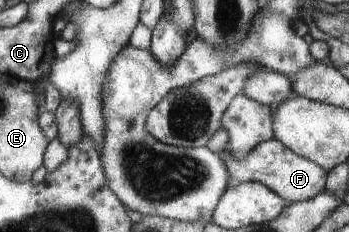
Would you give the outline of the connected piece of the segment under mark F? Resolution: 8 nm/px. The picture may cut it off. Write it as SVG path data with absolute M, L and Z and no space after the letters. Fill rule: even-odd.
M275 138L256 145L242 160L236 160L228 149L219 155L224 159L230 171L230 182L240 184L241 182L254 181L266 184L267 187L272 188L283 199L286 199L289 205L315 198L326 189L326 179L329 177L329 172L319 167L318 163L297 155L286 144Z

